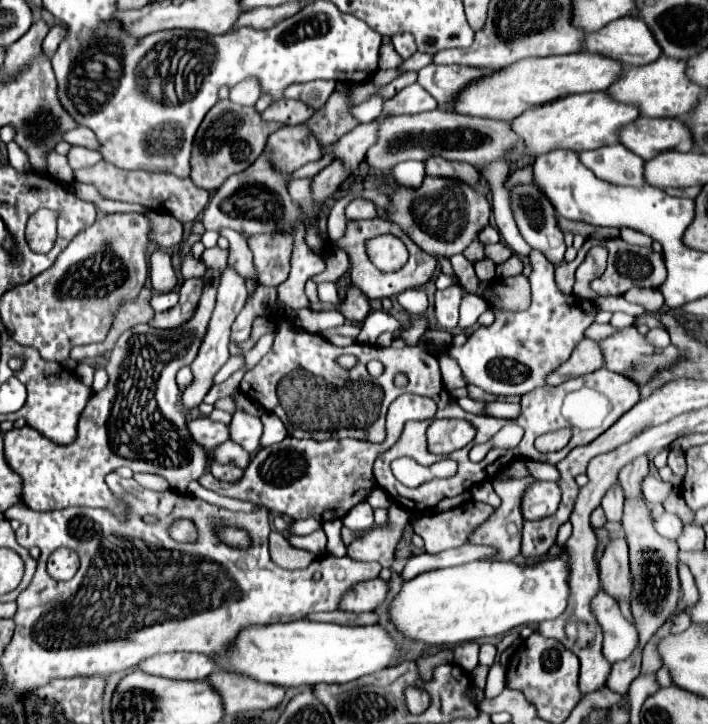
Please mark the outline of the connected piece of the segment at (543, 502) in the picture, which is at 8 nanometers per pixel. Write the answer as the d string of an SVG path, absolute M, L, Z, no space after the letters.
M557 482L533 484L531 488L527 488L527 496L523 498L523 516L525 516L525 520L547 518L547 516L551 516L559 508L559 502L561 502L561 488L559 488Z

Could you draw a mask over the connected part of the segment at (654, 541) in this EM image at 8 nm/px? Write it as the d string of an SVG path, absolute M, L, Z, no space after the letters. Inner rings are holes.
M643 454L635 458L631 464L627 464L619 472L621 486L627 494L625 500L625 512L623 512L623 530L627 534L629 542L629 554L631 554L631 570L635 580L635 600L631 600L631 612L635 618L635 628L641 638L641 648L647 644L647 640L675 614L677 602L679 602L679 576L677 576L677 546L659 536L651 524L649 510L641 502L641 480L649 474L649 454Z

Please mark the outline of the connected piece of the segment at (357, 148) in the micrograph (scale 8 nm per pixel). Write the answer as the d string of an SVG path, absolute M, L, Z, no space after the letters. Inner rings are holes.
M369 122L369 124L359 124L351 132L347 132L337 144L323 148L323 154L333 152L335 158L341 158L345 162L345 168L353 172L359 162L365 158L367 150L377 144L379 138L379 122Z

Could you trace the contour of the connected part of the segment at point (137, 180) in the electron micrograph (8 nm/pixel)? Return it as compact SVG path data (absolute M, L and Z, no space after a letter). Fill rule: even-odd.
M105 160L91 166L91 168L75 172L75 180L85 182L85 184L93 184L103 198L129 202L129 204L139 204L139 206L153 208L153 210L159 210L159 212L169 212L183 224L197 220L199 214L203 212L203 208L209 202L209 192L195 186L189 178L179 178L179 176L167 174L167 172L159 172L159 174L143 172L143 170L129 172L129 170L121 170L117 166L107 164Z

